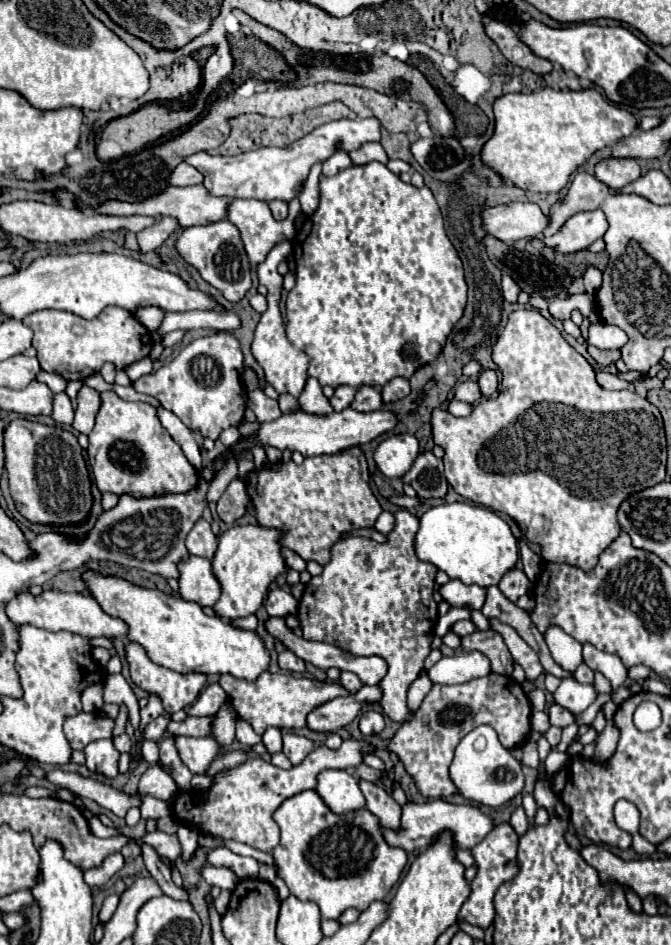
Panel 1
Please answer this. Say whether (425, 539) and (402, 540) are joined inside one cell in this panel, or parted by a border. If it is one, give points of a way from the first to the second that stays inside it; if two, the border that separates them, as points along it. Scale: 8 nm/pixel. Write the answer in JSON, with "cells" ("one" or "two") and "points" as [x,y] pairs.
{"cells":"two","points":[[419,519],[419,528],[413,535],[413,551],[416,553],[418,560],[433,564],[439,571]]}

